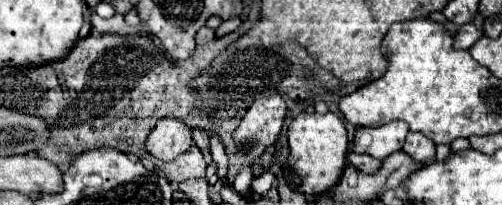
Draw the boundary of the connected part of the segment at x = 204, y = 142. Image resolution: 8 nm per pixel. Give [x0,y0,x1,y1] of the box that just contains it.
[193,127,211,163]

